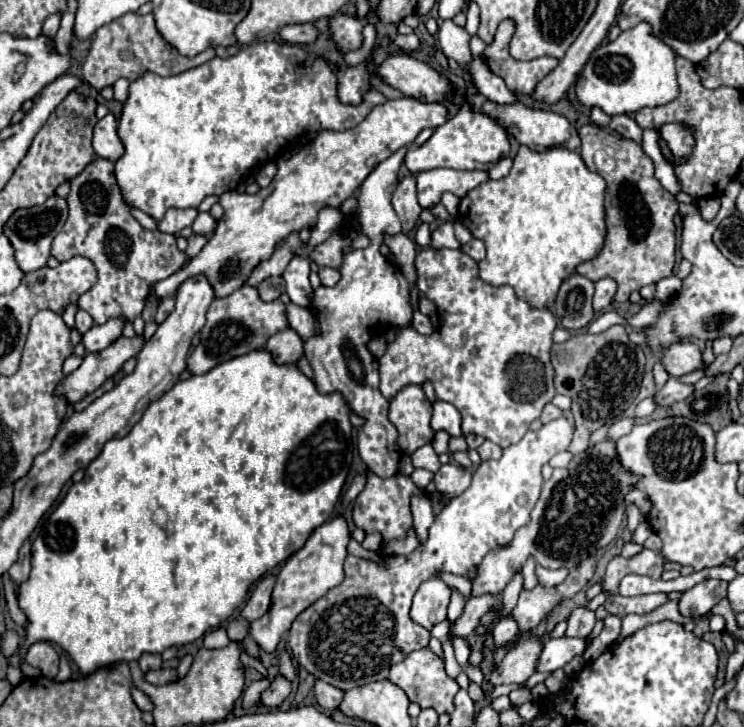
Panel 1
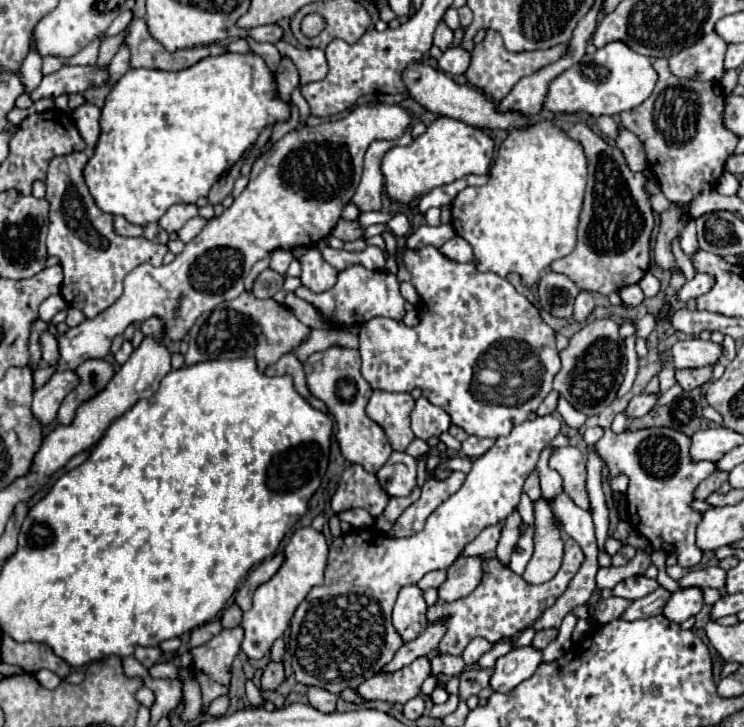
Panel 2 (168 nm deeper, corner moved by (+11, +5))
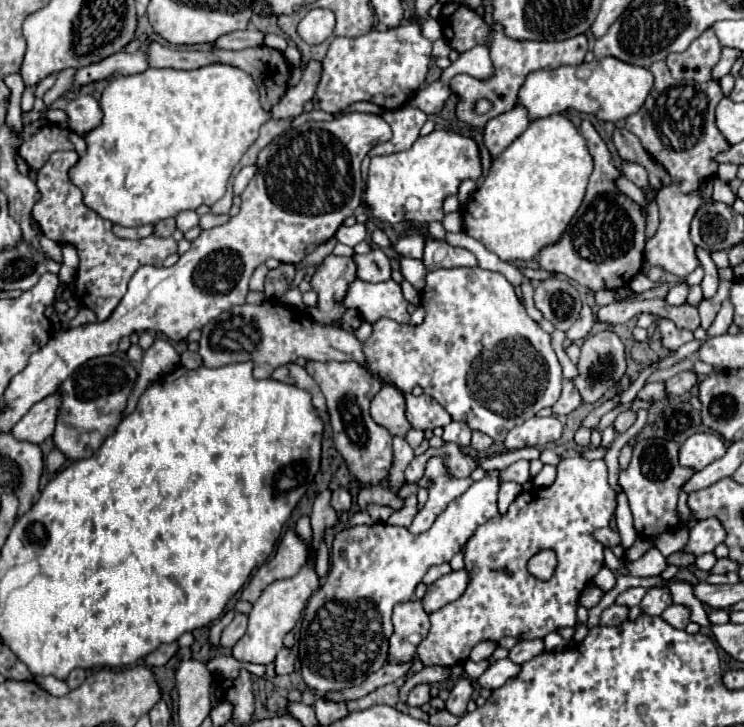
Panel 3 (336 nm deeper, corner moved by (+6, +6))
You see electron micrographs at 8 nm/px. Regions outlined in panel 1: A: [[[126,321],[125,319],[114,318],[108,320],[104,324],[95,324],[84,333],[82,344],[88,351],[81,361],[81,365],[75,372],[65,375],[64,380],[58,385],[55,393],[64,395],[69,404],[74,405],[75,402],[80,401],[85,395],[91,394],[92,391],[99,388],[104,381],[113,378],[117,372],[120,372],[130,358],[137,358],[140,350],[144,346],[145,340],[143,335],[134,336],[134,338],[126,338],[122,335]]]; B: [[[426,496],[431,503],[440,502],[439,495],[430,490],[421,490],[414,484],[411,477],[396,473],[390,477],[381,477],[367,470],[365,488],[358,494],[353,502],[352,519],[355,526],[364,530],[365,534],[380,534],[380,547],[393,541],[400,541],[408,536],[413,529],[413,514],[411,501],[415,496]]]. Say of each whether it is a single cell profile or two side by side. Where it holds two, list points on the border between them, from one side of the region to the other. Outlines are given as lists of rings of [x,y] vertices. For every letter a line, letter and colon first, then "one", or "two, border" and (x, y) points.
A: two, border (121, 335), (101, 350), (88, 353)
B: one

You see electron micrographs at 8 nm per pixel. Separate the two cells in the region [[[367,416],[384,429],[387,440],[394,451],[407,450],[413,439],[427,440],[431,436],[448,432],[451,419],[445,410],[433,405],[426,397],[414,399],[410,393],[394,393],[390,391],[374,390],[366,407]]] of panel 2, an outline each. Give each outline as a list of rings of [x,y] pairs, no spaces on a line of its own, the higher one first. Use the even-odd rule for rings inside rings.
[[[374,390],[367,403],[367,416],[384,429],[394,451],[405,452],[411,441],[416,439],[410,427],[410,414],[415,400],[406,392]]]
[[[426,397],[415,400],[415,406],[410,414],[410,427],[414,437],[427,440],[431,436],[448,432],[451,419],[445,410],[433,405]]]

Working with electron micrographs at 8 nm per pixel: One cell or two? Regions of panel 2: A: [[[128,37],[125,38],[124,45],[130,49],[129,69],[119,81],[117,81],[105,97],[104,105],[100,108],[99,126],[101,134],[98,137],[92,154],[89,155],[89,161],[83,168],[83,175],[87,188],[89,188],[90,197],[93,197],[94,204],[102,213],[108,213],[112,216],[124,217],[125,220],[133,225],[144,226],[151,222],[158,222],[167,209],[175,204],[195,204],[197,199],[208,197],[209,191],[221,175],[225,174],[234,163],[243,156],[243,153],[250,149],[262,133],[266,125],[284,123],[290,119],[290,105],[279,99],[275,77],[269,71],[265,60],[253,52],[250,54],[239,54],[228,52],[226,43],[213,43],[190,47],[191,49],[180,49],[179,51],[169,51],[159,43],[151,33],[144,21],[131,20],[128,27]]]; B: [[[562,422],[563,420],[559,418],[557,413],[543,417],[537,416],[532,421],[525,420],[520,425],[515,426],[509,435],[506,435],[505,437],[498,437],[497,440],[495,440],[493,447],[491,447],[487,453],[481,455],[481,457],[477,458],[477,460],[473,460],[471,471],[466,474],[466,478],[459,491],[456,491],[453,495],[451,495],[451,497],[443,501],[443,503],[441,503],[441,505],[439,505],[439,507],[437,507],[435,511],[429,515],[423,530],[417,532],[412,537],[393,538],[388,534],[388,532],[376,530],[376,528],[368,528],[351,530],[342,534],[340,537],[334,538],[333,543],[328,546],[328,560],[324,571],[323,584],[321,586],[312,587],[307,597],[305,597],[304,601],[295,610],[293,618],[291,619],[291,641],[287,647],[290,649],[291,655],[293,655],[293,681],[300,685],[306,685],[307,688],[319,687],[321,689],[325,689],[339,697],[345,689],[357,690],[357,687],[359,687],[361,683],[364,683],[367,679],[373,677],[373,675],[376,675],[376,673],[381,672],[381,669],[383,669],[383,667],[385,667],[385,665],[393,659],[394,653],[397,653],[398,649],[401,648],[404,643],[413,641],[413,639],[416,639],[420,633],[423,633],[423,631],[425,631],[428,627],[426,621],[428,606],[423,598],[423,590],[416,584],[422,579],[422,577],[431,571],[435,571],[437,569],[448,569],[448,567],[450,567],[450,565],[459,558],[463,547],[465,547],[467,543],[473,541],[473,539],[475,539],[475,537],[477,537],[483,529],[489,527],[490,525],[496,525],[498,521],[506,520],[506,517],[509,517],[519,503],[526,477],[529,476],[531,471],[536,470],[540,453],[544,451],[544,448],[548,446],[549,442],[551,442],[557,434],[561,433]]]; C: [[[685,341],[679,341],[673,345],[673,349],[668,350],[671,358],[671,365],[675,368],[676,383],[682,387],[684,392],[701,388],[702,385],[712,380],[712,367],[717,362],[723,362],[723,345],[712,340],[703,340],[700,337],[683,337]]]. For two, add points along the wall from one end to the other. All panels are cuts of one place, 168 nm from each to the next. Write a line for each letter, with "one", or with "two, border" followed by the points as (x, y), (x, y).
A: two, border (228, 52), (206, 56), (180, 70), (132, 68)
B: two, border (415, 585), (403, 586), (398, 591), (391, 609), (392, 627), (404, 642)
C: two, border (712, 366), (678, 368), (676, 370)

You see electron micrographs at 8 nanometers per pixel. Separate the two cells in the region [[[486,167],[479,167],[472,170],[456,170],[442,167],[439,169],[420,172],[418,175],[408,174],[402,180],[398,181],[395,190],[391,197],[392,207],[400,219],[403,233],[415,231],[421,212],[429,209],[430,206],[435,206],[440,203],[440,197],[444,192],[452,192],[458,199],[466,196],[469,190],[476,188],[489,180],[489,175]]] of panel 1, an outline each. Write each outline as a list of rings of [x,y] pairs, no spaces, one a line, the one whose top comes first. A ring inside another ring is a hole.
[[[442,167],[420,172],[416,175],[418,202],[422,208],[429,209],[440,203],[444,192],[452,192],[458,199],[466,196],[469,190],[489,180],[486,167],[472,170],[456,170]]]
[[[408,174],[398,181],[391,197],[392,207],[400,219],[403,233],[415,231],[421,212],[425,210],[418,202],[416,175]]]

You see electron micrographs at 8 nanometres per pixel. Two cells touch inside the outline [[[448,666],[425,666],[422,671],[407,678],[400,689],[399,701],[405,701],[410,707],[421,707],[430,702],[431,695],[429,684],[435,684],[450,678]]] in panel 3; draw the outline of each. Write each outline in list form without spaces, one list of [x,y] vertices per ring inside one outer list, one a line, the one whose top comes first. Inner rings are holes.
[[[425,666],[422,671],[407,678],[404,686],[400,689],[399,701],[406,701],[410,690],[412,690],[414,686],[417,686],[417,684],[427,683],[428,685],[434,685],[435,683],[442,682],[442,680],[448,680],[450,674],[452,674],[452,672],[450,672],[450,667],[448,666]]]
[[[427,683],[417,684],[412,690],[410,690],[405,704],[408,704],[410,707],[421,707],[424,706],[427,702],[430,702],[431,687]]]

